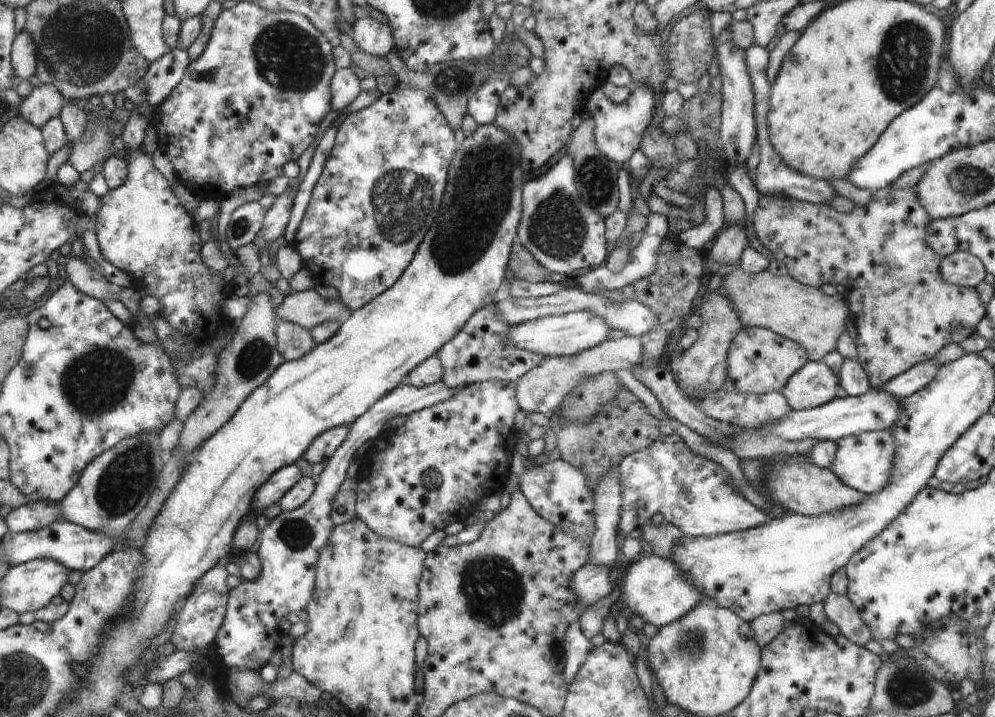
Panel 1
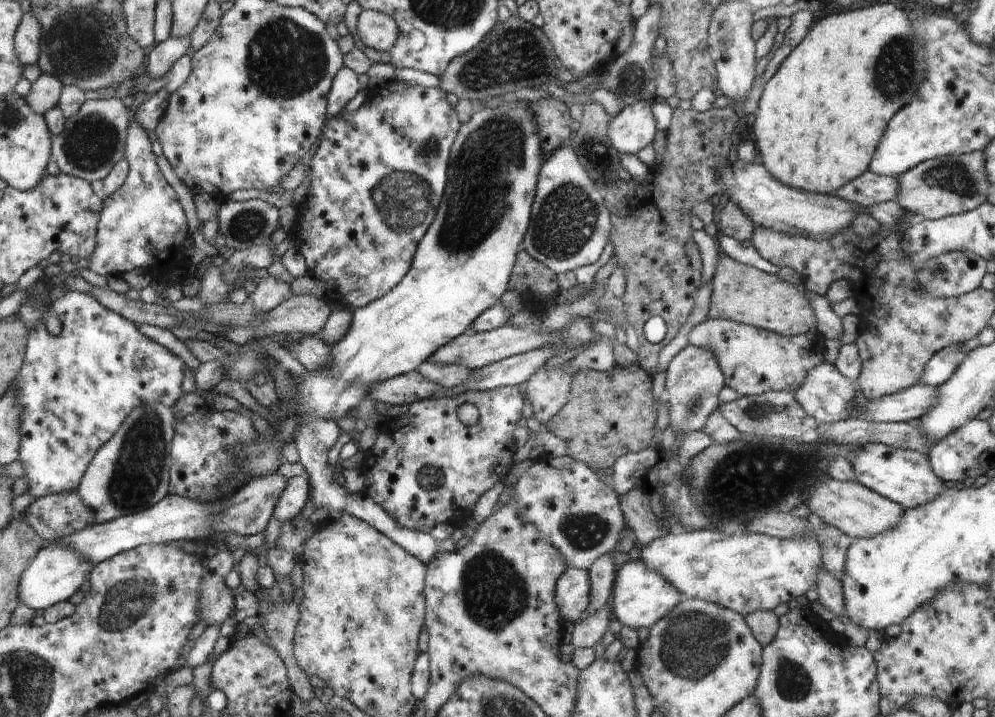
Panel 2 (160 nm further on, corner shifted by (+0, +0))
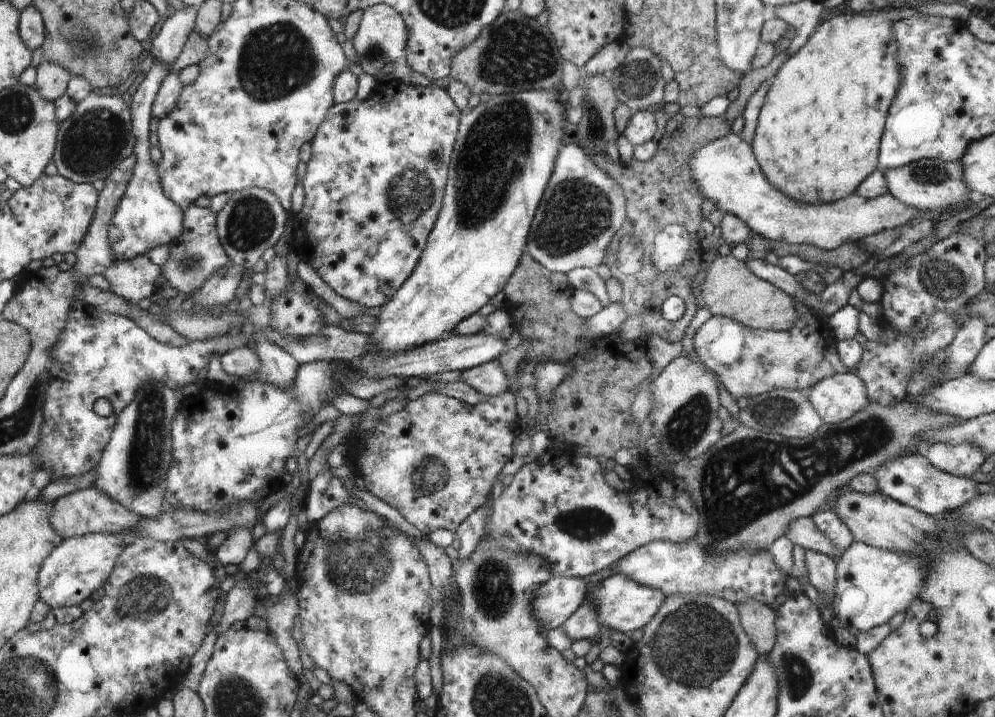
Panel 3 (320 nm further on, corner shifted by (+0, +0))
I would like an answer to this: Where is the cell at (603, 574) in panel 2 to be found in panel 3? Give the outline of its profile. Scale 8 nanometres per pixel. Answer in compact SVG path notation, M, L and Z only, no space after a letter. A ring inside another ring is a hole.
M589 598L581 604L577 612L568 621L564 622L561 627L572 643L584 639L594 640L602 628L596 616L595 607L591 604Z

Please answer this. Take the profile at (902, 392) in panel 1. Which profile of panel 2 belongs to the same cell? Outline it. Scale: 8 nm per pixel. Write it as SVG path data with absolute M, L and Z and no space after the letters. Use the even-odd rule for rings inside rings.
M950 345L942 349L925 365L925 373L920 383L939 387L956 372L957 366L964 360L967 352L962 345Z

